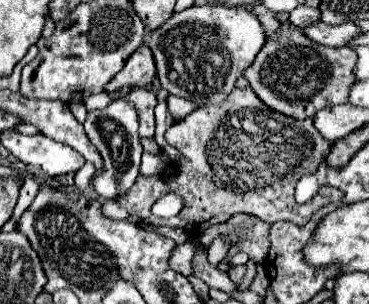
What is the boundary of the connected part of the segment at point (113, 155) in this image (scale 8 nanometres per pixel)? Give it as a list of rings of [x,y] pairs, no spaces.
[[[114,95],[112,103],[106,109],[90,111],[88,119],[84,123],[84,131],[90,137],[92,145],[102,155],[104,167],[92,177],[92,185],[96,193],[108,201],[118,201],[124,197],[130,187],[134,185],[138,173],[140,173],[140,157],[142,157],[142,145],[138,135],[138,111],[132,107],[130,101],[126,101],[124,95]]]

